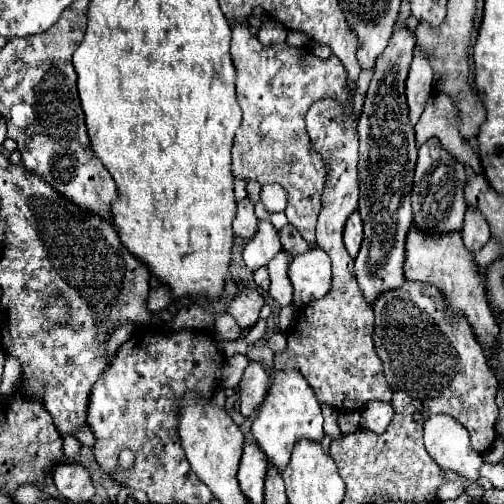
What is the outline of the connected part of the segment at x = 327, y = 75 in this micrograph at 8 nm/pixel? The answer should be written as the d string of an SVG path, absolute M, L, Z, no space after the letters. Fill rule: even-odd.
M247 22L233 24L231 30L231 56L239 72L237 100L243 112L243 122L235 134L231 152L233 178L281 184L287 190L287 220L313 246L327 164L309 140L305 114L313 102L323 98L333 98L341 106L351 108L347 72L335 56L323 60L307 48L289 46L285 42L263 46L255 36L249 36Z

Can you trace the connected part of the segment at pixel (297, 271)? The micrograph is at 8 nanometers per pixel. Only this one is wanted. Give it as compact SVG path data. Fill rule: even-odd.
M321 248L297 254L289 264L289 280L293 286L293 304L299 308L325 296L331 288L329 256Z

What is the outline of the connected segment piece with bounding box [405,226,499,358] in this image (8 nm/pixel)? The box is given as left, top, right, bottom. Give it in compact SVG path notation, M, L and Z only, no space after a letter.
M411 226L405 248L407 248L405 278L433 284L435 288L445 292L445 300L449 300L449 304L453 306L453 310L457 310L457 314L463 314L469 320L479 344L483 344L485 354L489 358L491 348L495 346L499 324L497 324L493 310L487 302L485 282L483 282L483 278L473 262L473 254L467 252L467 248L463 246L461 234L453 232L453 234L443 234L443 236L435 236L435 234L425 236L415 226Z

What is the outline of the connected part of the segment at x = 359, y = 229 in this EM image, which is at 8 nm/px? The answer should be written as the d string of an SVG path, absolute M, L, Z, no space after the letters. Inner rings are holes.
M353 212L345 224L345 232L343 232L343 240L345 240L345 248L347 252L355 258L363 240L363 222L359 218L359 212Z

